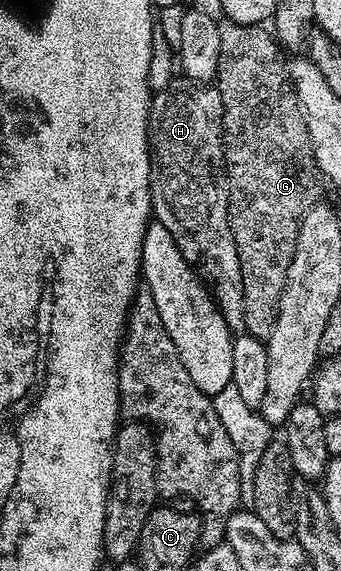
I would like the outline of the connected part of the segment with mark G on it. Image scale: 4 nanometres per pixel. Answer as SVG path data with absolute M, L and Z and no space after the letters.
M221 20L218 21L217 26L219 28L219 68L217 69L215 85L218 94L223 100L224 116L222 118L222 125L223 143L225 146L225 170L229 187L229 227L231 228L231 236L235 240L235 248L239 252L239 268L243 272L244 333L262 340L267 340L271 336L271 332L275 332L275 320L277 319L279 300L281 299L283 288L287 284L287 272L291 268L293 253L297 251L297 237L299 236L301 221L303 220L303 216L307 216L309 209L317 205L319 199L322 197L321 182L323 183L323 175L313 155L313 149L309 143L307 124L305 123L305 114L301 111L301 105L293 87L293 79L289 77L289 68L286 59L284 57L281 59L283 50L277 39L268 29L265 31L266 27L261 24L248 26L247 24Z

